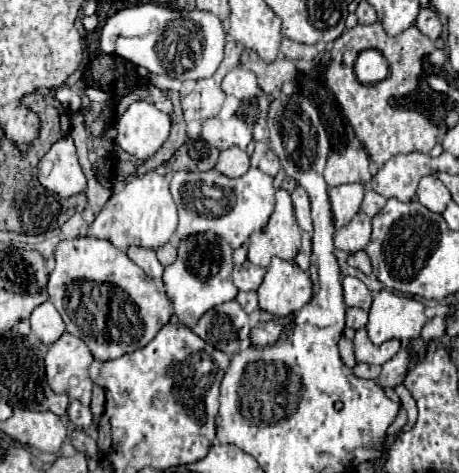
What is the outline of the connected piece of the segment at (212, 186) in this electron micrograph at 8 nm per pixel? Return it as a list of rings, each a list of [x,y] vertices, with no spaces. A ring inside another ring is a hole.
[[[250,167],[242,177],[230,179],[216,169],[210,171],[176,171],[170,173],[170,193],[178,207],[178,239],[188,239],[198,233],[216,233],[232,249],[246,247],[252,233],[266,227],[268,217],[274,211],[274,187],[272,177]]]

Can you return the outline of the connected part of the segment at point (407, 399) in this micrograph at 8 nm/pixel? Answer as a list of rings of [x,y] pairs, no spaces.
[[[403,384],[396,387],[395,392],[397,393],[402,405],[407,411],[407,422],[406,425],[404,425],[404,427],[401,429],[401,432],[406,432],[413,427],[418,417],[416,401],[412,397],[410,391],[408,391],[408,389],[406,389]]]

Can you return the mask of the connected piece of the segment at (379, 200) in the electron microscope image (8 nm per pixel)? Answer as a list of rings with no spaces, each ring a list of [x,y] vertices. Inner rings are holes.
[[[368,189],[364,199],[362,199],[362,205],[360,205],[360,211],[364,211],[368,217],[374,217],[382,207],[386,205],[386,199],[382,195],[378,195],[376,191]]]

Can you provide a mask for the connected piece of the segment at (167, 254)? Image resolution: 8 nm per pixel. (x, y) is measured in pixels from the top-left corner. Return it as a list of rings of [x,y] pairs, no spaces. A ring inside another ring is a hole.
[[[172,243],[162,245],[156,253],[158,253],[158,259],[160,259],[160,263],[162,263],[164,267],[176,261],[176,245],[172,245]]]

